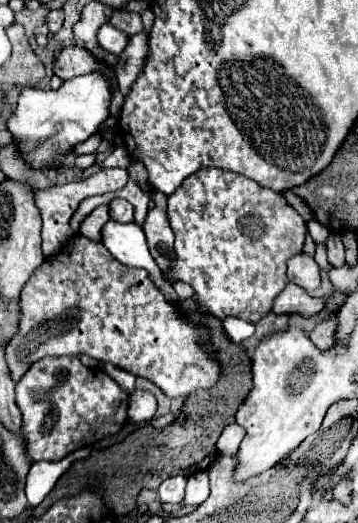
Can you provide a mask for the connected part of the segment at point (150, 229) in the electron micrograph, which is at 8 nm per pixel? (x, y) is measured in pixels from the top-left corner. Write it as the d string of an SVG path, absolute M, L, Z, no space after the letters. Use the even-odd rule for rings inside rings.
M153 191L151 199L155 201L155 209L151 209L147 213L145 223L143 223L143 233L147 237L147 245L151 249L153 259L165 271L175 259L175 253L173 253L173 231L171 231L171 227L167 223L167 215L165 215L167 197L165 197L165 193Z

